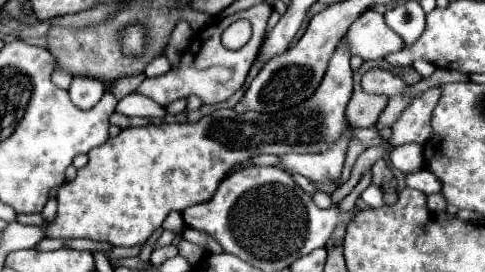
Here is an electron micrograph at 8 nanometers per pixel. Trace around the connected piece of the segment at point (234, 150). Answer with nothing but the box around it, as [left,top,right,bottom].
[47,45,353,247]

